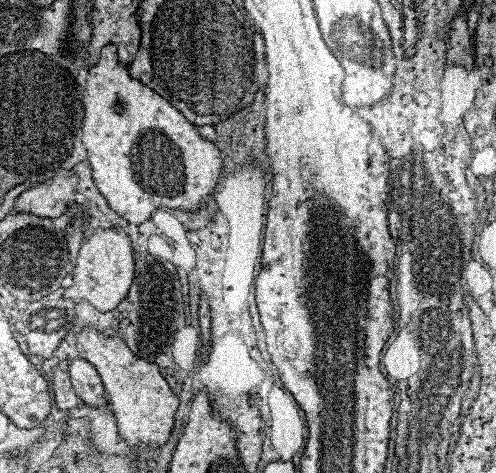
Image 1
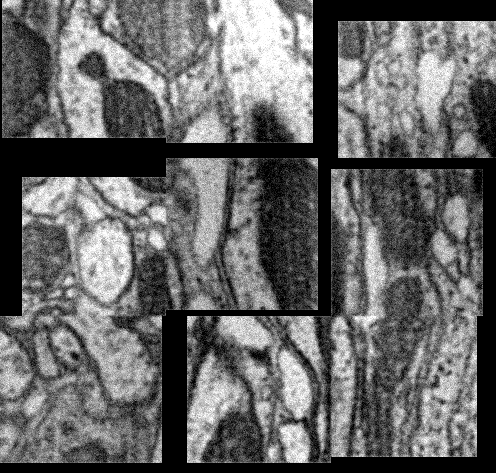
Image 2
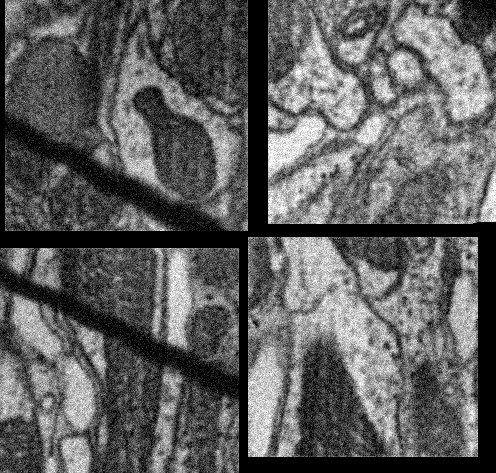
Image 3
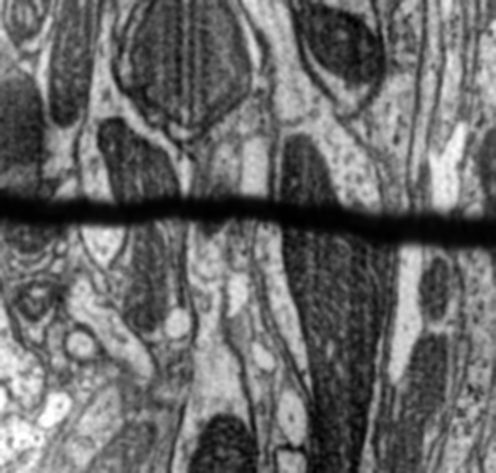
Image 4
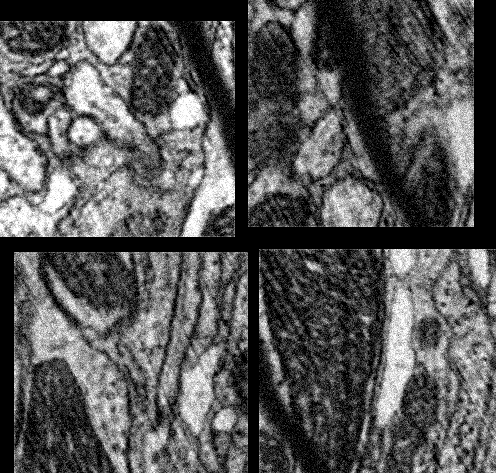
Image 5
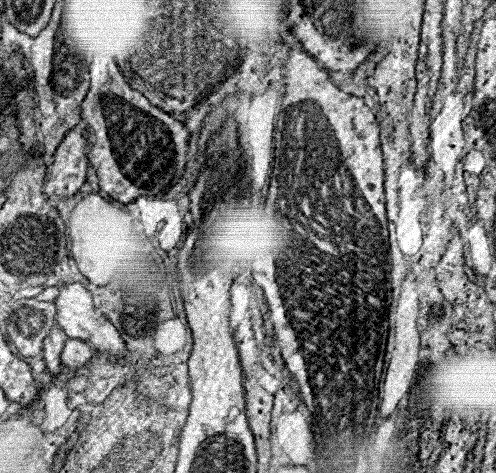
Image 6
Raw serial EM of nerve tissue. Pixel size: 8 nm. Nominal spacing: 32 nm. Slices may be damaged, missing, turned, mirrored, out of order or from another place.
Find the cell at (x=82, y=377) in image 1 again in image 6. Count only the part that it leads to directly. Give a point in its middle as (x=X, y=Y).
(x=76, y=354)

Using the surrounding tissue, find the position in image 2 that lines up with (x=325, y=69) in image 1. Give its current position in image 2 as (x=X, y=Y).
(x=277, y=21)

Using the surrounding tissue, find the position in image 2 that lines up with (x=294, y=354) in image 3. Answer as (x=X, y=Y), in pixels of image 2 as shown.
(x=236, y=107)

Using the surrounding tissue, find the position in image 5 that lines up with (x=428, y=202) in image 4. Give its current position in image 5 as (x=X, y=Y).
(x=178, y=408)

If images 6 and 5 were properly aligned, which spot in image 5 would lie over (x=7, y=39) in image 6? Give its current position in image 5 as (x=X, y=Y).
(x=261, y=17)

